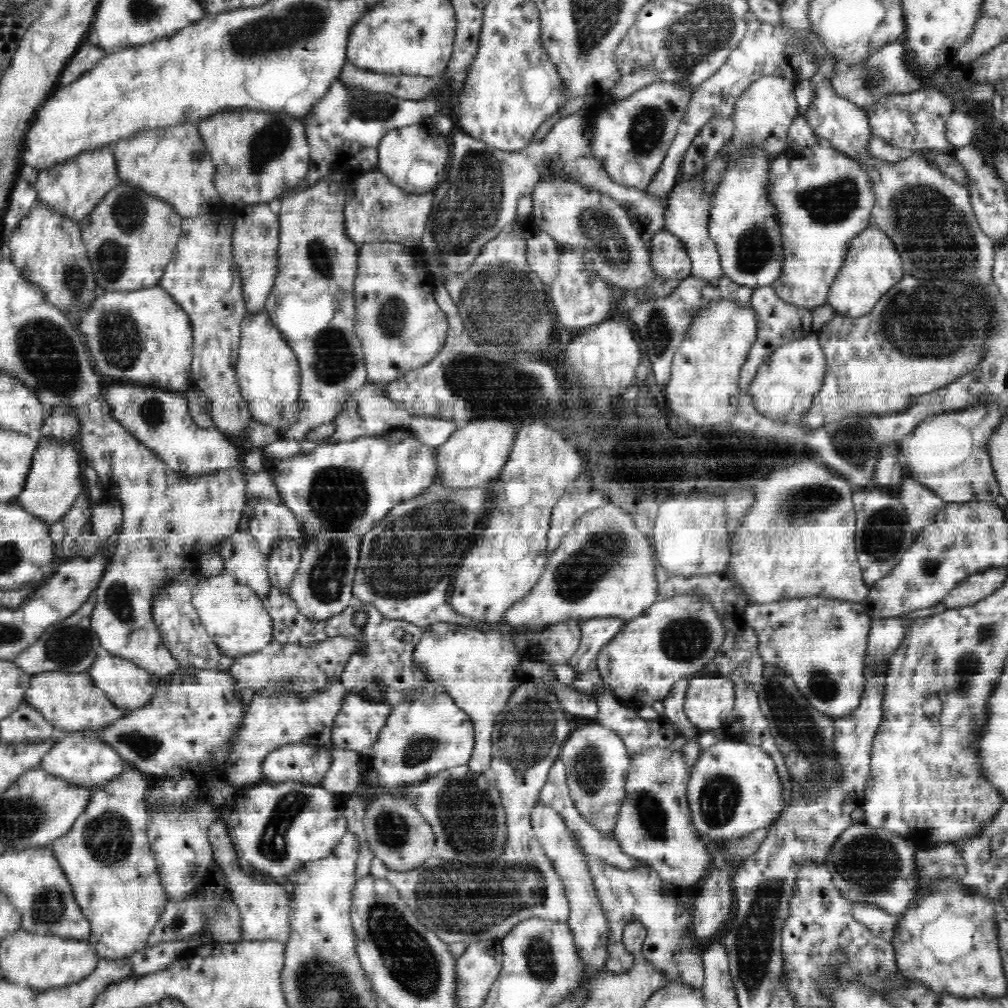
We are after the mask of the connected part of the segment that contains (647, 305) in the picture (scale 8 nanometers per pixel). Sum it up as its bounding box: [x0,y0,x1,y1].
[629,275,754,385]

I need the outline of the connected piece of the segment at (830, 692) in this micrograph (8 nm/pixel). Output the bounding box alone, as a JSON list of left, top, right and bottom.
[746,596,873,719]

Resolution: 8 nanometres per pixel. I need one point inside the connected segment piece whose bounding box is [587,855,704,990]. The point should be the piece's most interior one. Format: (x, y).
(640, 894)

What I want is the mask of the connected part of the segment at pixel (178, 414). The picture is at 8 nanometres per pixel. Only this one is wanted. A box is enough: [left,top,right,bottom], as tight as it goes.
[104,382,243,477]

